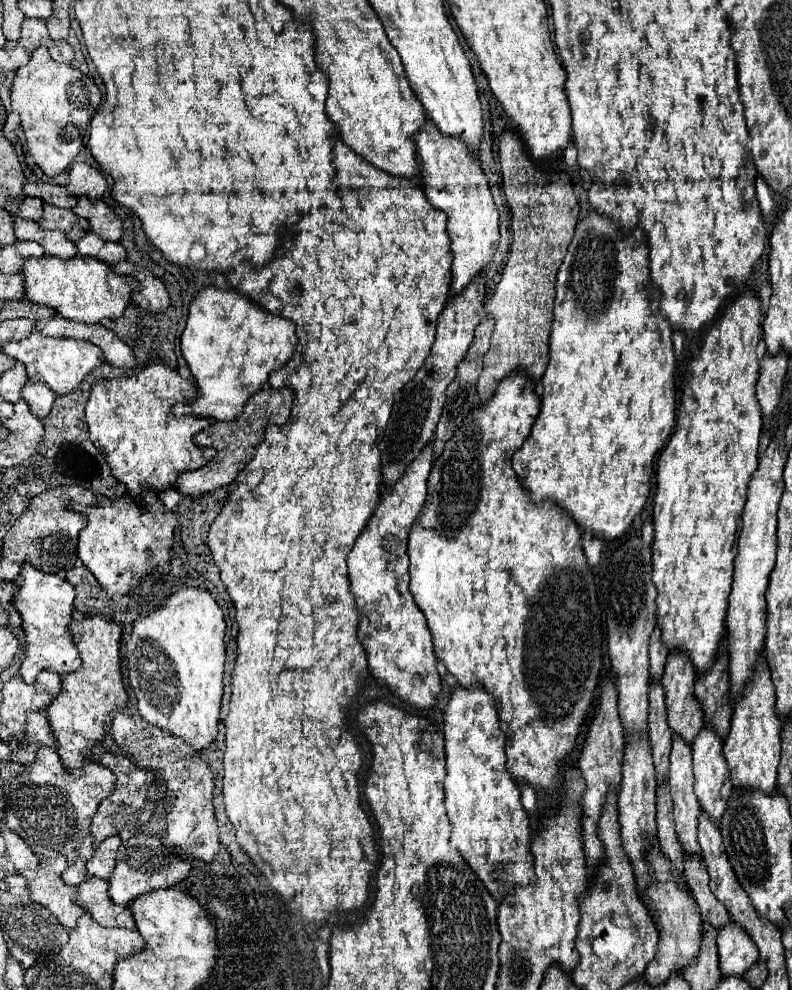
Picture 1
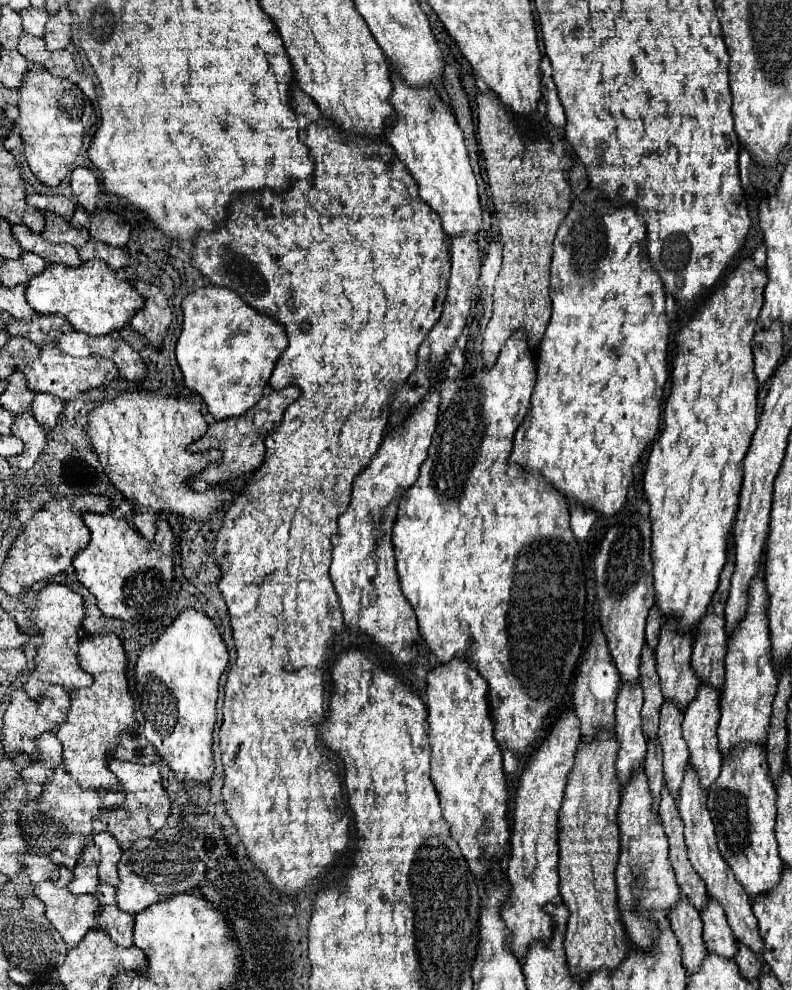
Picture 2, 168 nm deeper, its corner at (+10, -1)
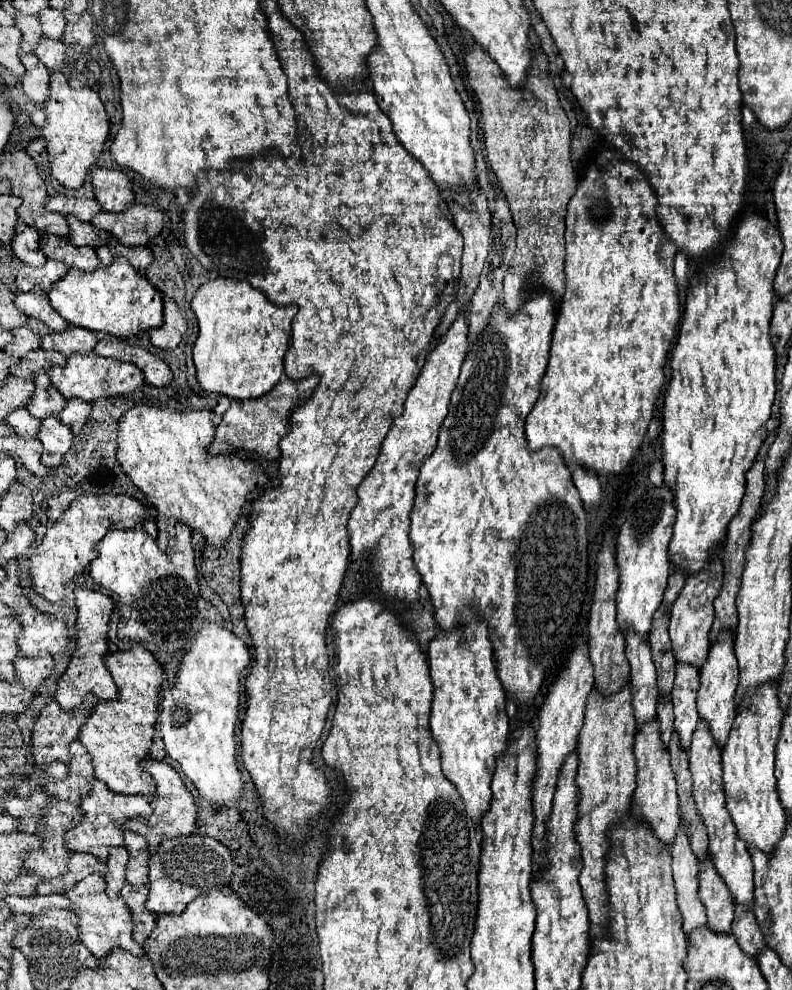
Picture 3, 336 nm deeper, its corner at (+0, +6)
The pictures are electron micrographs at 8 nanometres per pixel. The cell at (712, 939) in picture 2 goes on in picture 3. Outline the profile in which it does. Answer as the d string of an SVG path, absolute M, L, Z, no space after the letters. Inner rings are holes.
M710 860L700 864L700 896L708 914L708 928L716 934L730 934L734 918L734 900Z

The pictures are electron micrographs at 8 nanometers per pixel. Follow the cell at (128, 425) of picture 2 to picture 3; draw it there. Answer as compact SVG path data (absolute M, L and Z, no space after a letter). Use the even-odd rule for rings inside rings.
M136 404L122 418L118 420L118 462L124 468L124 472L130 476L130 480L144 492L148 502L156 508L156 528L158 528L158 546L162 550L170 550L174 546L174 524L184 522L192 528L196 528L208 542L222 544L232 528L236 518L242 514L242 506L246 502L246 496L250 492L259 491L266 482L266 474L256 468L256 462L252 462L248 456L240 458L232 452L226 454L212 454L208 452L208 444L212 442L212 430L214 430L214 412L212 410L164 410L158 406L148 404Z

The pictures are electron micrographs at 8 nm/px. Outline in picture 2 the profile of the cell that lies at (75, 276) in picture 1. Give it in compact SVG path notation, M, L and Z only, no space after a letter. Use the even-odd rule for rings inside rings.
M100 259L82 263L76 269L62 265L46 267L44 273L30 279L26 287L26 299L36 313L62 315L76 331L92 337L124 329L124 325L144 307L140 293L128 281L120 279L118 273Z

